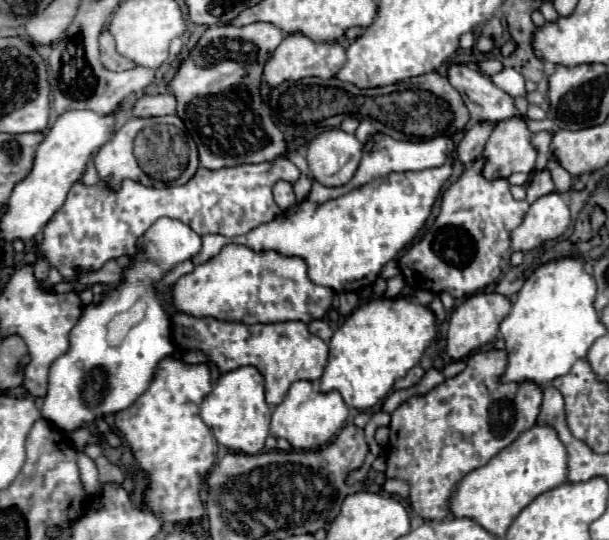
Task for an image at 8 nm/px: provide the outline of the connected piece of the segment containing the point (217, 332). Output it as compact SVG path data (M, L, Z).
M189 314L173 316L173 340L179 348L201 348L221 372L241 366L255 366L265 376L265 396L271 406L277 406L289 386L297 380L317 380L329 358L329 346L319 336L313 336L303 322L277 324L243 324L215 318L195 318Z

